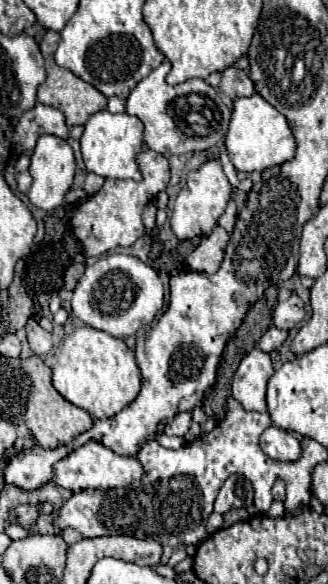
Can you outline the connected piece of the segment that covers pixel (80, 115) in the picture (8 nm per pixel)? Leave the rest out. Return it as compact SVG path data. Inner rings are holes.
M46 31L44 37L42 37L42 41L40 41L40 51L42 51L42 57L46 61L46 81L38 87L36 95L38 95L40 103L60 109L66 115L66 125L68 127L72 127L72 125L84 125L86 119L92 113L102 111L106 107L106 97L100 91L96 91L90 83L78 79L72 71L68 71L64 67L58 67L54 63L54 51L56 51L58 39L60 39L60 35L56 31Z

